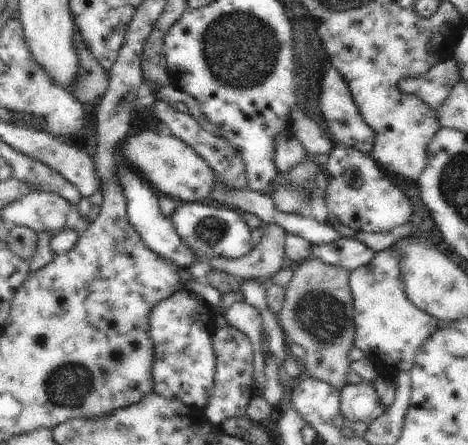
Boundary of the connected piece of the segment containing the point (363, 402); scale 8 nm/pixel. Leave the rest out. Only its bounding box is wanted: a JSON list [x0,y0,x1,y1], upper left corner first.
[340,383,385,425]

